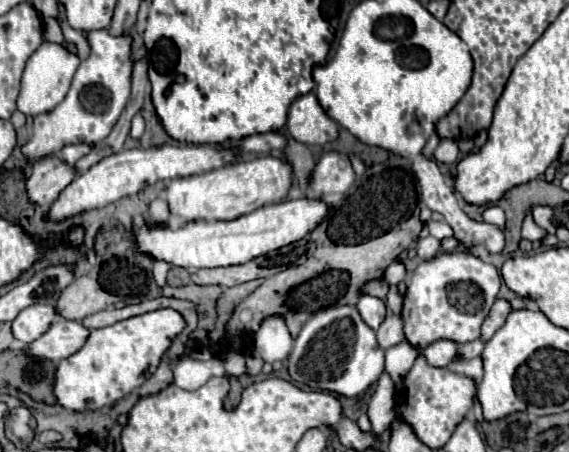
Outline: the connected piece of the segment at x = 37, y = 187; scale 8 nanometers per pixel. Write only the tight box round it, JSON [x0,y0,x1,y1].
[26,155,74,209]

